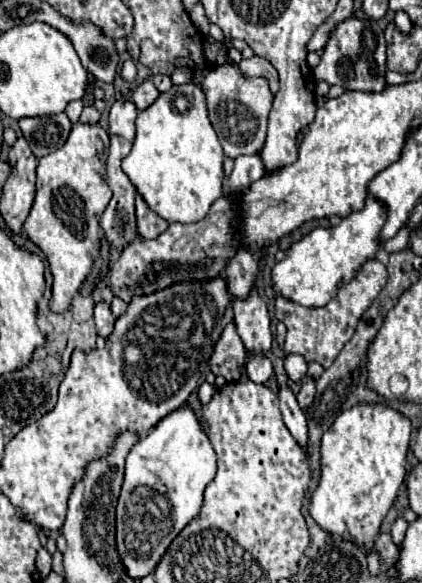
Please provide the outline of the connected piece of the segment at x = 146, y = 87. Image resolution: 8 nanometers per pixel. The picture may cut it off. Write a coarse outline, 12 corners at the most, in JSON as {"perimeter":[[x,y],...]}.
{"perimeter":[[151,81],[141,83],[133,93],[139,111],[153,105],[159,91]]}

